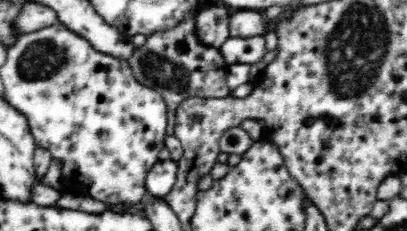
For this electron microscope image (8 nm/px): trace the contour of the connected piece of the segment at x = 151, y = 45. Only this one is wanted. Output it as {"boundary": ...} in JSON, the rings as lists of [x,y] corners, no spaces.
{"boundary":[[[195,16],[185,18],[168,30],[153,32],[147,37],[145,45],[136,48],[129,63],[138,83],[155,89],[164,97],[169,118],[164,142],[170,151],[170,159],[178,163],[184,149],[174,134],[177,105],[189,97],[221,99],[229,96],[229,64],[226,63],[219,48],[199,41],[195,34]]]}

